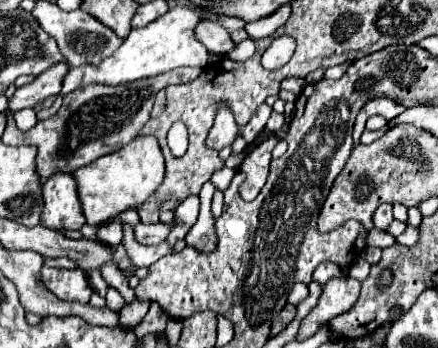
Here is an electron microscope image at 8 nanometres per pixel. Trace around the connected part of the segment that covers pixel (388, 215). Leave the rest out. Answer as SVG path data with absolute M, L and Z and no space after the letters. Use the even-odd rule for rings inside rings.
M384 203L374 213L374 225L376 225L376 229L382 229L384 231L390 223L392 223L392 205L386 205Z

